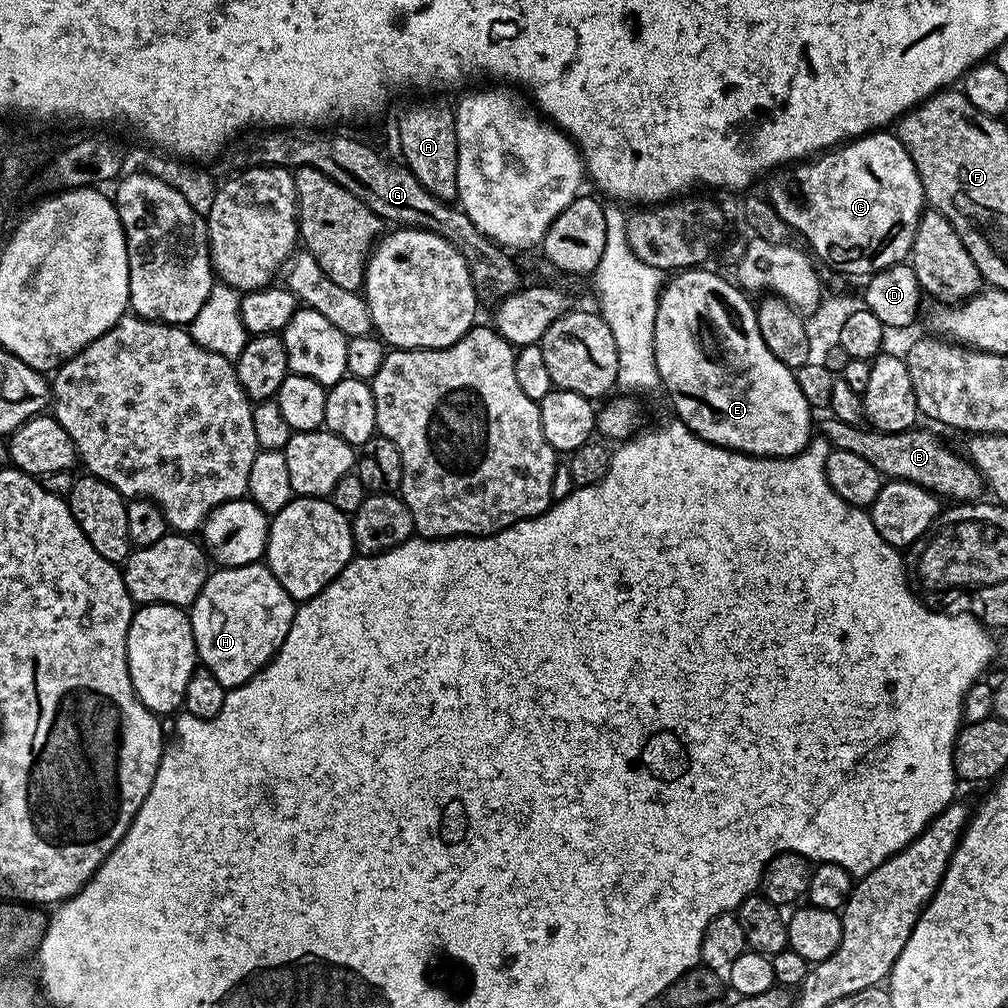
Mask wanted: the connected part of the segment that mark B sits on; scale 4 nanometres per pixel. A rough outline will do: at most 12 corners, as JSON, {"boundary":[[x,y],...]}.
{"boundary":[[819,421],[833,449],[948,502],[985,482],[967,455],[917,426],[877,432]]}

